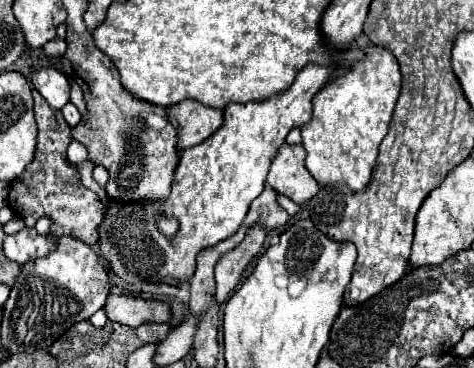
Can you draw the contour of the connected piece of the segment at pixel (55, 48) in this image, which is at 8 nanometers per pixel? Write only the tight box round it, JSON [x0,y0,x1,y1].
[43,38,67,58]

